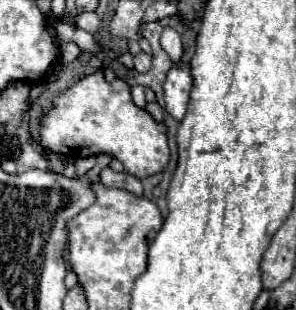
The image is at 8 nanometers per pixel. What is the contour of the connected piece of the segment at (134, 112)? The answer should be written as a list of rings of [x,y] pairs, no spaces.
[[[102,69],[80,79],[54,99],[54,109],[42,119],[40,143],[72,159],[108,153],[122,161],[126,171],[138,179],[160,173],[170,159],[164,123],[156,123],[146,111],[134,105],[126,81],[114,79],[114,83],[108,83]]]

